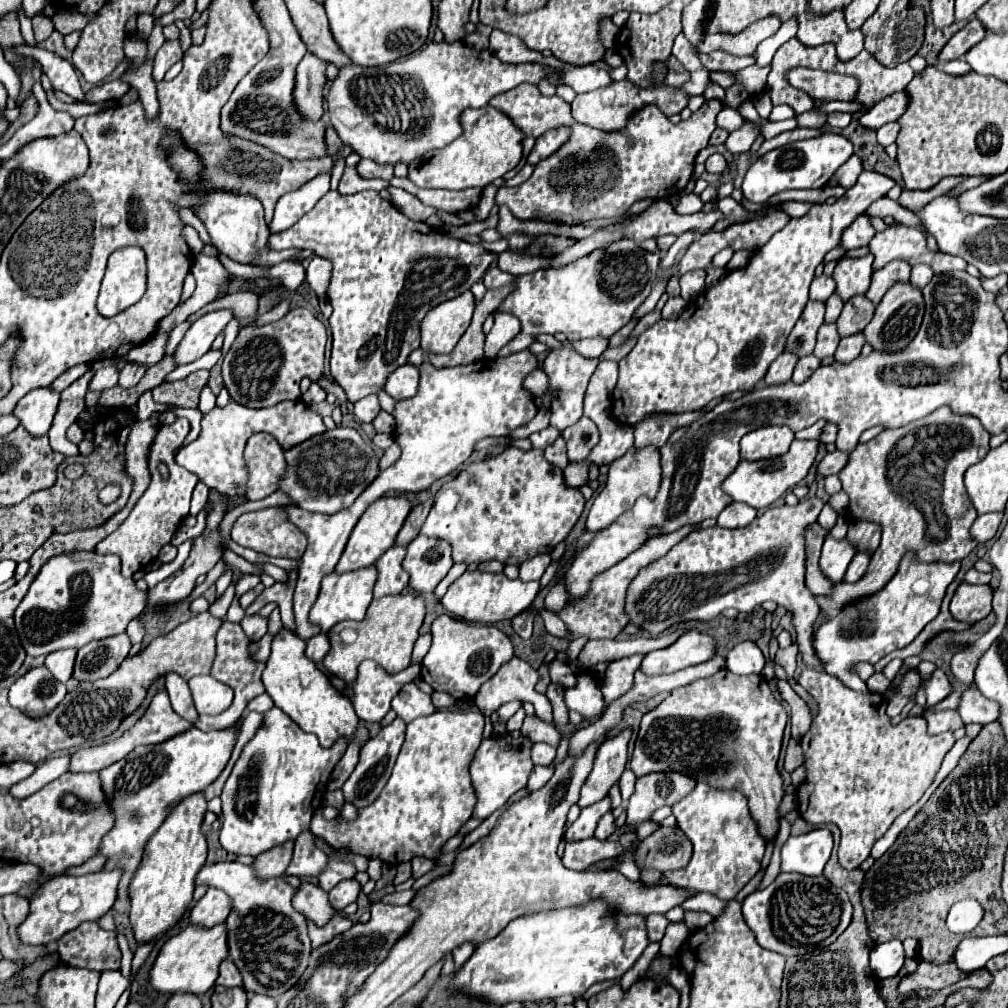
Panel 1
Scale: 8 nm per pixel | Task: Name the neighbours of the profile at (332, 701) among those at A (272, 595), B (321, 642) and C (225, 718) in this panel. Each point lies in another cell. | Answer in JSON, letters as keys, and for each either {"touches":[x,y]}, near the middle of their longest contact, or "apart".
{"A":{"touches":[289,630]},"B":{"touches":[309,657]},"C":{"touches":[261,678]}}

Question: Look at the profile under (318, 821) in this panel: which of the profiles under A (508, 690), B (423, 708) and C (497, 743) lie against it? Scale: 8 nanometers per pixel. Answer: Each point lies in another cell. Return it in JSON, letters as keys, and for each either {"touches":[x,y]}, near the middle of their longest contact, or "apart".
{"A":{"touches":[484,724]},"B":{"touches":[423,716]},"C":{"touches":[471,779]}}

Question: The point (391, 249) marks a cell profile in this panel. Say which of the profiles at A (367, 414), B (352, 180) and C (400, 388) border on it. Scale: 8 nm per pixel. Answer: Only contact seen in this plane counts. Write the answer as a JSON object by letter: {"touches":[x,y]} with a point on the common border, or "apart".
{"A":{"touches":[365,397]},"B":{"touches":[356,192]},"C":{"touches":[391,373]}}

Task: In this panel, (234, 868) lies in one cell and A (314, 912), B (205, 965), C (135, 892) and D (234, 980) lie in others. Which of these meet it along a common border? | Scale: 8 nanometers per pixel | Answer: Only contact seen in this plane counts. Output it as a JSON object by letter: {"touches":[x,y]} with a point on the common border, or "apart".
{"A":{"touches":[296,908]},"B":{"touches":[227,939]},"C":{"touches":[197,873]},"D":{"touches":[238,971]}}

